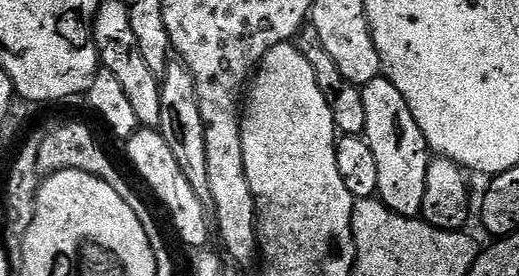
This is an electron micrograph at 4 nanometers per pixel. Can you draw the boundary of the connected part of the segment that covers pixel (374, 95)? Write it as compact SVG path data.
M382 77L367 81L367 85L361 88L361 96L363 110L367 113L363 138L367 145L371 145L371 153L375 157L375 166L379 172L376 198L397 215L408 219L418 218L423 205L423 189L431 158L427 141L415 117L411 117L411 109L407 109L403 93L399 93L399 89L395 89L389 79Z

